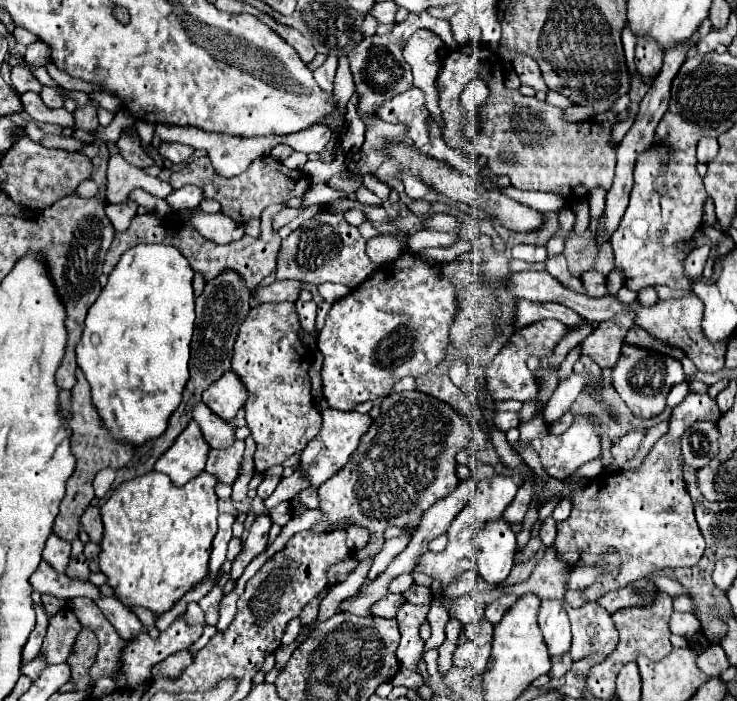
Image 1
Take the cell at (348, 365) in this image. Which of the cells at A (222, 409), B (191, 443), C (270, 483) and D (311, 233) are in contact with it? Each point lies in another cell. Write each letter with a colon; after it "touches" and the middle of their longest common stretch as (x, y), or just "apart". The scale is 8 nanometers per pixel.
A: apart
B: apart
C: apart
D: touches (365, 280)

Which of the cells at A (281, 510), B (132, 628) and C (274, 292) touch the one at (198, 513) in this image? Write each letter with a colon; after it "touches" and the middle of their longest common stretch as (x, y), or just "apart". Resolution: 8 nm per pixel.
A: apart
B: touches (121, 602)
C: apart

